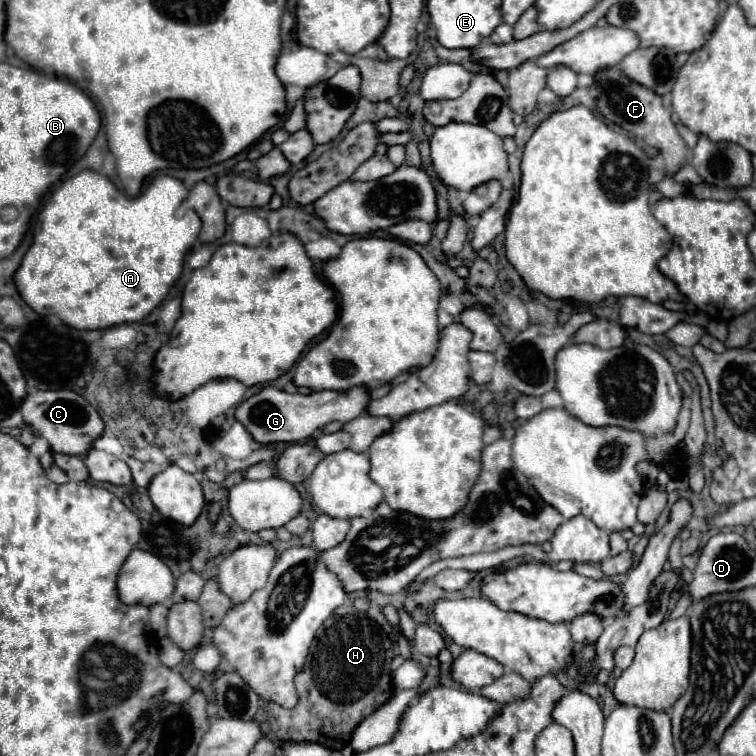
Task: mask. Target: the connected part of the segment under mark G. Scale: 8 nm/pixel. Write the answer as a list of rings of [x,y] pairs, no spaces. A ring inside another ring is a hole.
[[[265,386],[261,392],[247,398],[235,410],[235,420],[239,420],[249,434],[259,444],[271,442],[299,442],[309,438],[315,430],[329,422],[351,422],[369,404],[369,392],[365,388],[351,388],[351,392],[311,392],[311,394],[289,394],[273,386]]]

